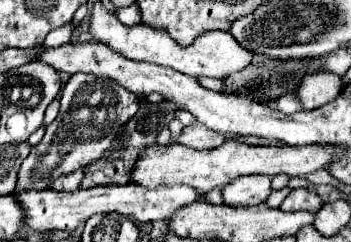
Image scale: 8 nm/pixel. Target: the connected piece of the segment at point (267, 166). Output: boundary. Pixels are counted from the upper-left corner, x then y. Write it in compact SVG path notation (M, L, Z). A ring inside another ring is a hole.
M227 141L211 151L197 151L189 149L185 145L153 145L147 147L139 159L135 161L129 177L131 183L155 189L159 185L175 185L183 183L197 191L199 197L205 197L213 187L225 187L229 181L241 177L241 175L291 175L291 177L303 177L307 173L325 169L329 165L329 159L333 159L333 147L251 147L239 141Z

